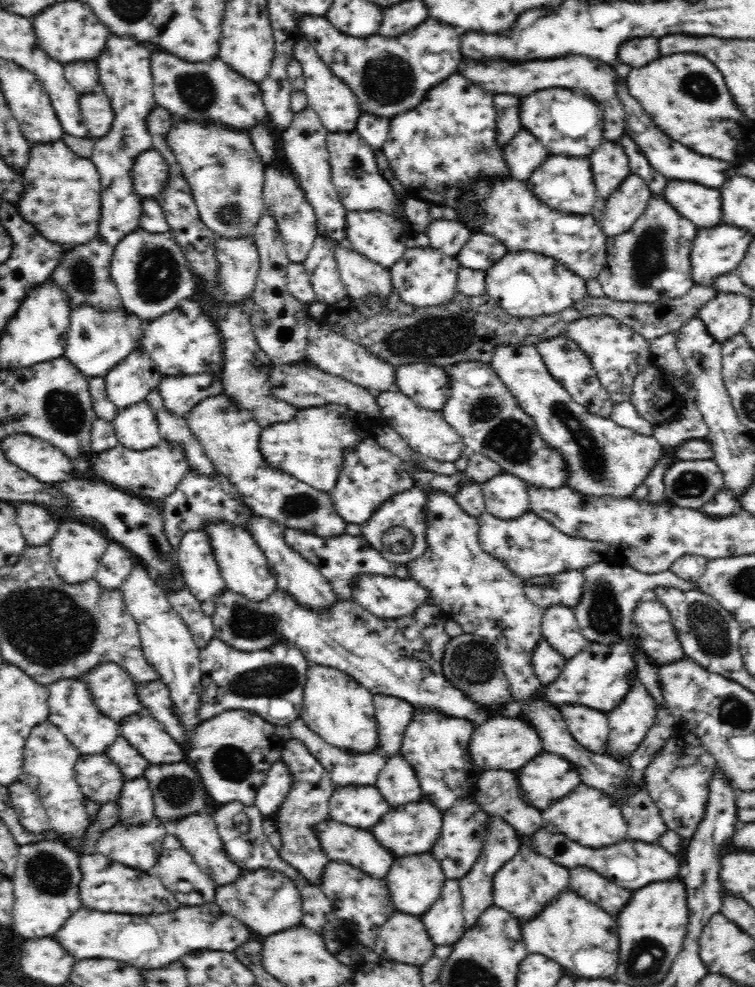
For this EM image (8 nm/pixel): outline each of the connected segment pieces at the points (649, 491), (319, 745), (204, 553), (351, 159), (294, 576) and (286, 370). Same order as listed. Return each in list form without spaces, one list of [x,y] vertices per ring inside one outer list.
[[[666,448],[666,452],[661,456],[659,463],[656,463],[646,480],[636,488],[632,498],[647,500],[648,502],[667,502],[664,490],[664,472],[675,462],[670,455],[672,450],[674,448]]]
[[[298,717],[288,726],[294,739],[300,740],[302,744],[312,753],[312,756],[319,760],[321,765],[329,772],[332,783],[338,786],[368,786],[378,781],[378,777],[382,768],[386,764],[388,758],[378,750],[372,752],[348,752],[343,748],[328,744],[318,733],[306,726],[306,723]]]
[[[188,531],[176,548],[177,566],[186,580],[186,588],[200,602],[215,601],[220,598],[222,592],[227,588],[224,578],[221,576],[220,567],[214,558],[210,539],[204,531]]]
[[[355,130],[327,134],[331,181],[340,201],[348,211],[382,211],[394,217],[396,193],[390,183],[380,174],[371,147]]]
[[[249,507],[248,516],[246,529],[254,537],[260,550],[266,555],[266,561],[268,561],[268,567],[270,567],[270,571],[272,571],[272,575],[276,580],[277,588],[287,592],[299,604],[310,610],[324,610],[324,608],[328,608],[338,597],[337,594],[328,579],[320,574],[314,564],[286,544],[284,540],[285,527],[274,522],[271,518],[256,514]]]
[[[304,361],[292,365],[274,365],[269,373],[269,382],[270,395],[274,399],[280,399],[298,409],[319,407],[332,403],[341,404],[356,412],[366,413],[374,418],[374,423],[381,423],[379,421],[381,410],[373,391],[349,382],[339,375],[332,375],[320,371],[318,368],[311,368]]]

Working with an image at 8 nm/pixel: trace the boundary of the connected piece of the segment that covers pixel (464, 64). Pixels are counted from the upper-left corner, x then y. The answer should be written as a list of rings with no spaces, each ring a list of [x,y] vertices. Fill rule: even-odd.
[[[566,56],[566,58],[558,58],[558,60],[532,60],[532,62],[524,62],[524,64],[508,64],[508,62],[488,62],[472,61],[464,58],[460,63],[460,74],[468,76],[468,80],[480,84],[484,90],[494,92],[494,94],[514,94],[514,96],[528,96],[536,90],[544,90],[544,88],[572,88],[574,92],[584,92],[588,97],[592,98],[600,104],[605,110],[603,125],[603,140],[619,142],[621,136],[625,132],[625,112],[622,104],[619,104],[616,94],[616,78],[617,74],[614,67],[602,63],[598,59],[586,58],[586,56]]]

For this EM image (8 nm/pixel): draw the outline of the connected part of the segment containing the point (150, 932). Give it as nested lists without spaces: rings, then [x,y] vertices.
[[[216,903],[200,906],[180,905],[174,912],[154,916],[128,916],[114,912],[94,912],[80,908],[64,928],[55,932],[54,940],[74,958],[112,958],[138,968],[162,968],[176,962],[192,950],[226,950],[232,952],[252,938],[248,926],[222,912]]]

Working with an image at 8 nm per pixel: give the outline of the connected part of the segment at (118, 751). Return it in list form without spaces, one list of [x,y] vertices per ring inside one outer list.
[[[122,736],[115,740],[115,743],[108,748],[106,754],[110,757],[112,763],[122,771],[125,781],[128,782],[144,776],[145,770],[150,764]]]

